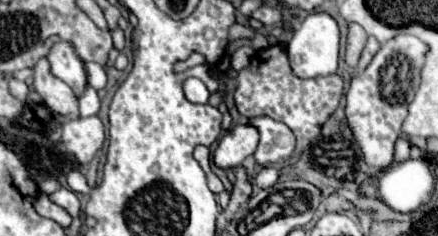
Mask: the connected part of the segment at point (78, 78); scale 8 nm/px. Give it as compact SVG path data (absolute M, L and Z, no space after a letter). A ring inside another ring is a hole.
M57 42L47 55L50 64L51 74L57 76L59 80L67 82L71 90L81 96L85 86L87 86L87 74L83 68L81 58L77 58L73 46L69 42Z

